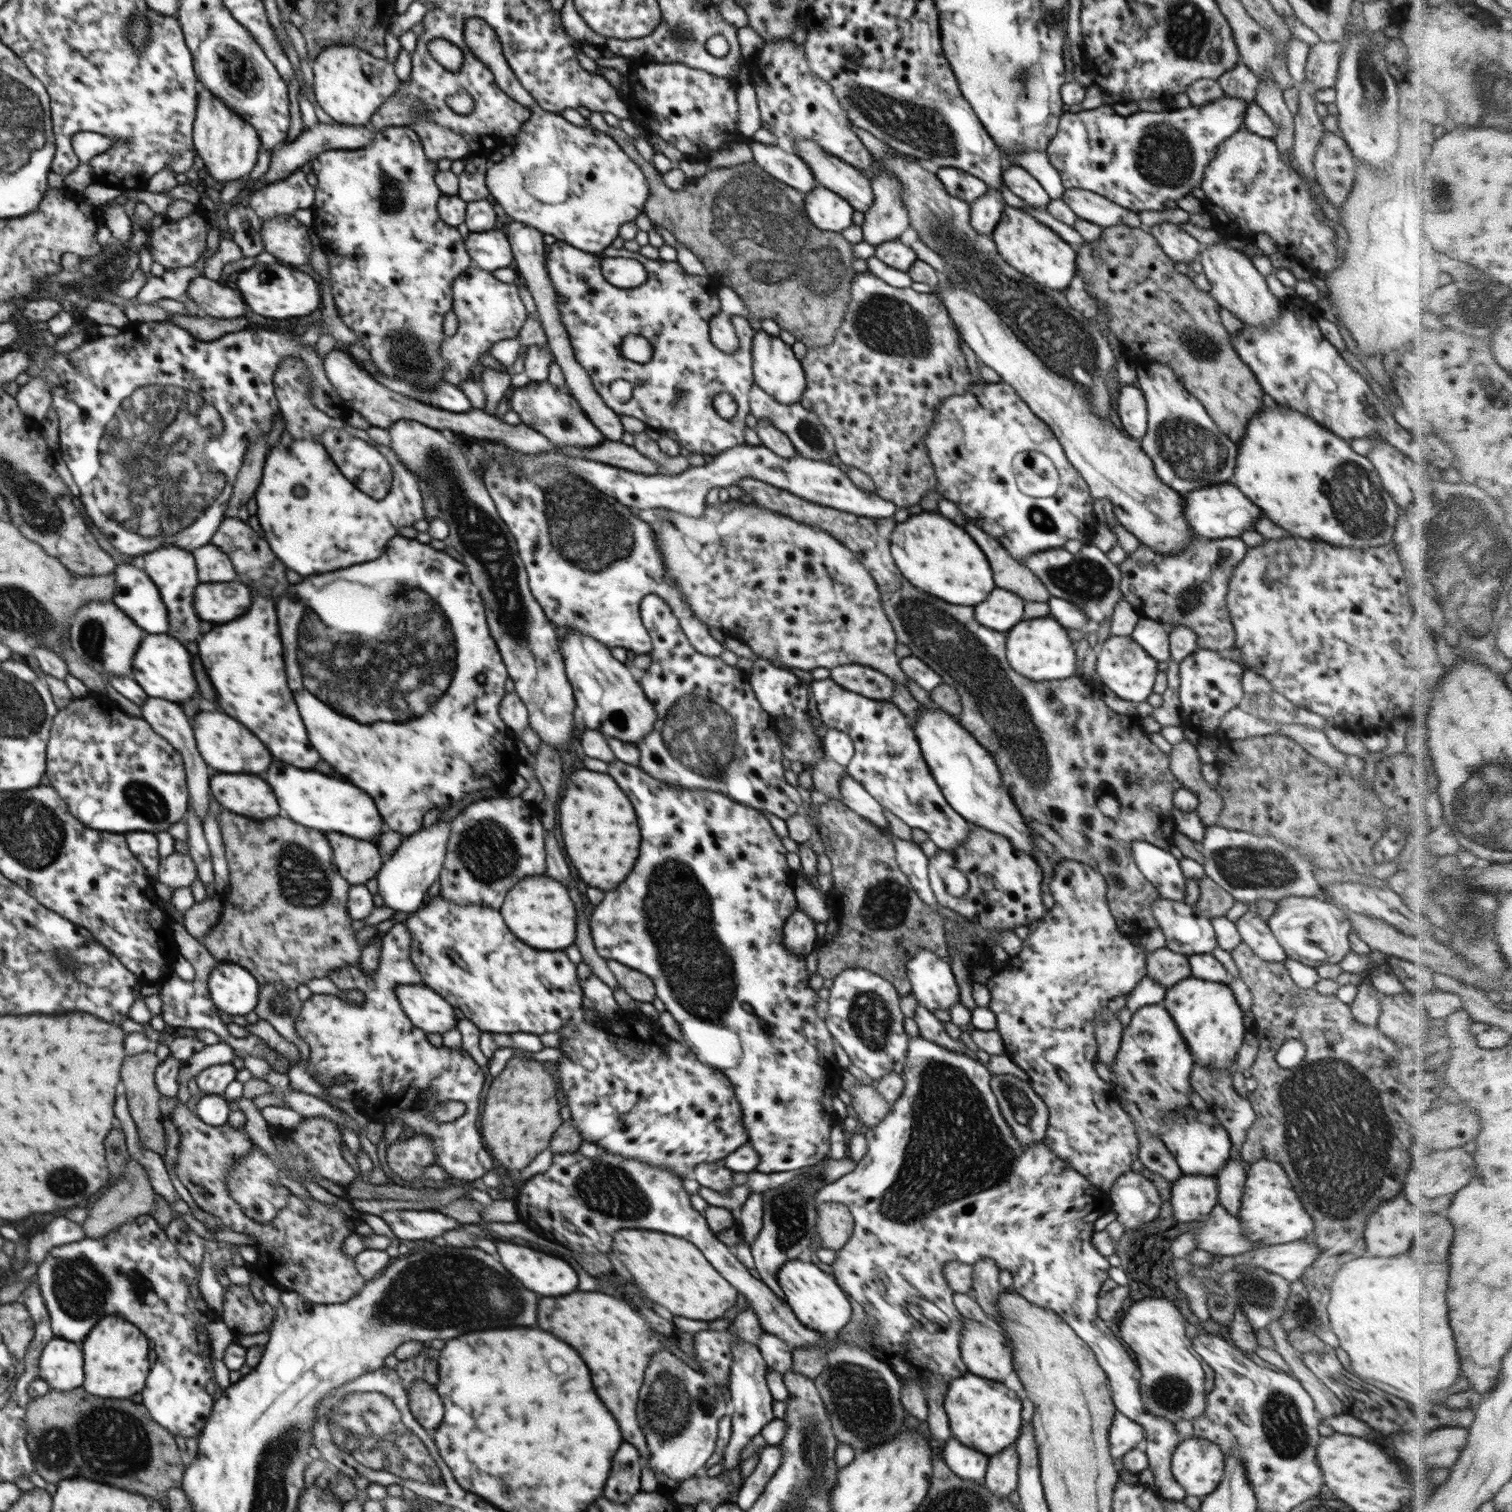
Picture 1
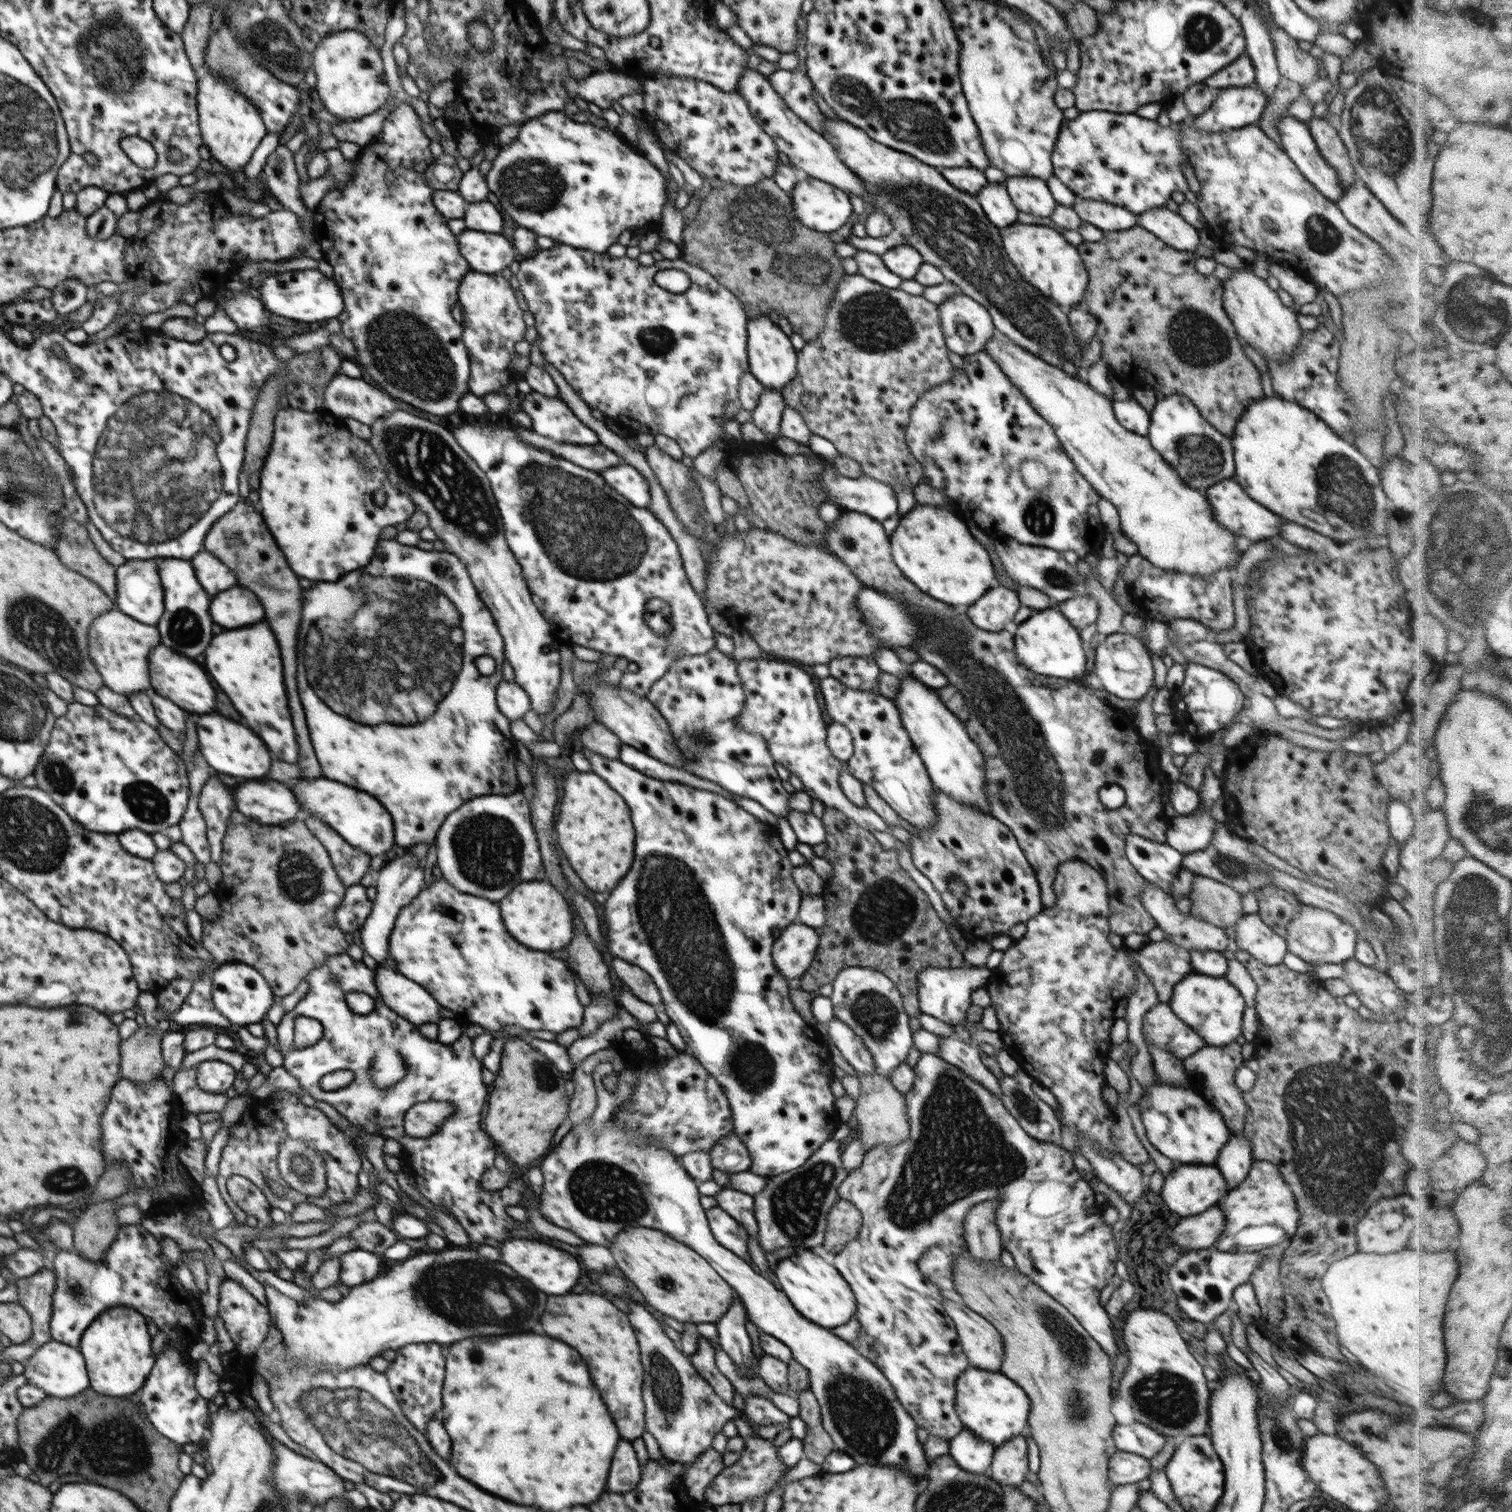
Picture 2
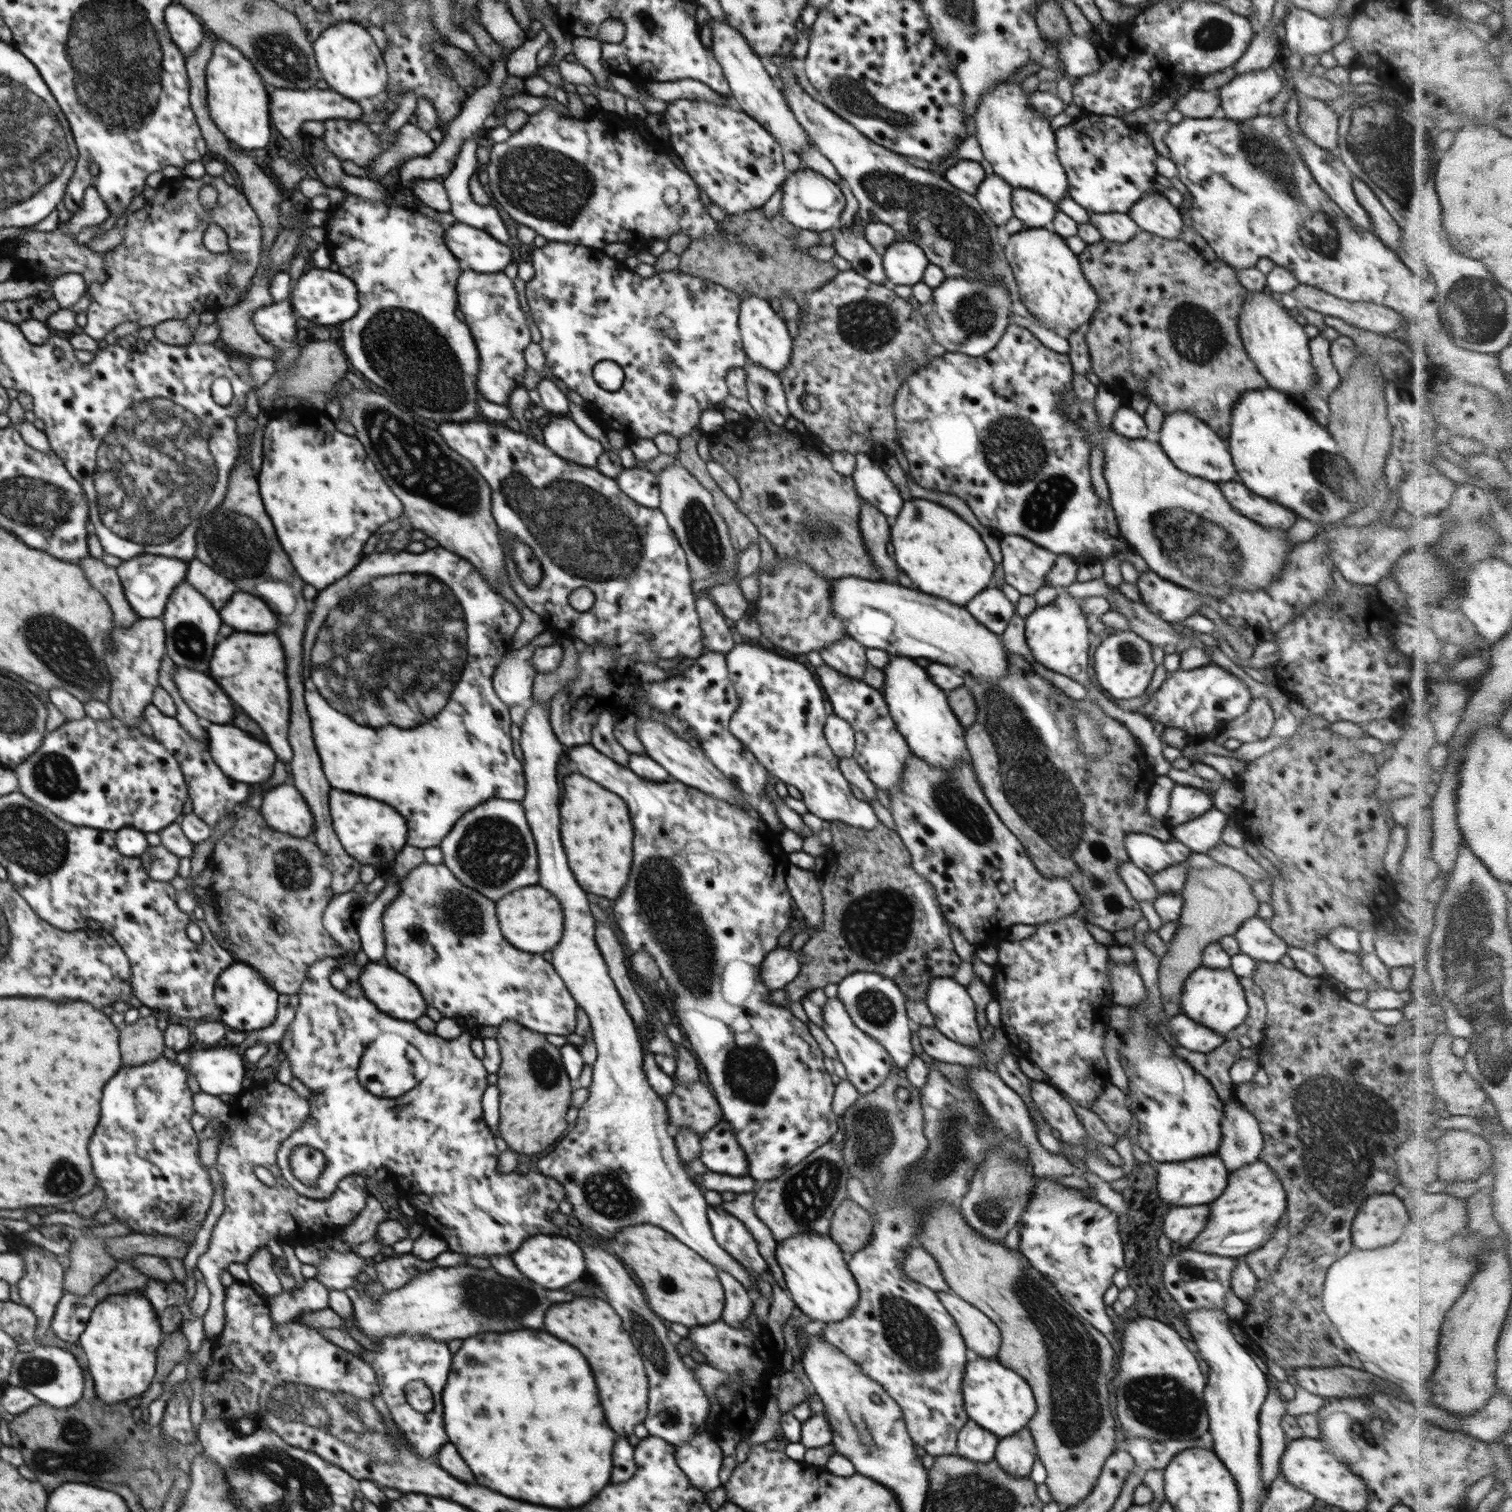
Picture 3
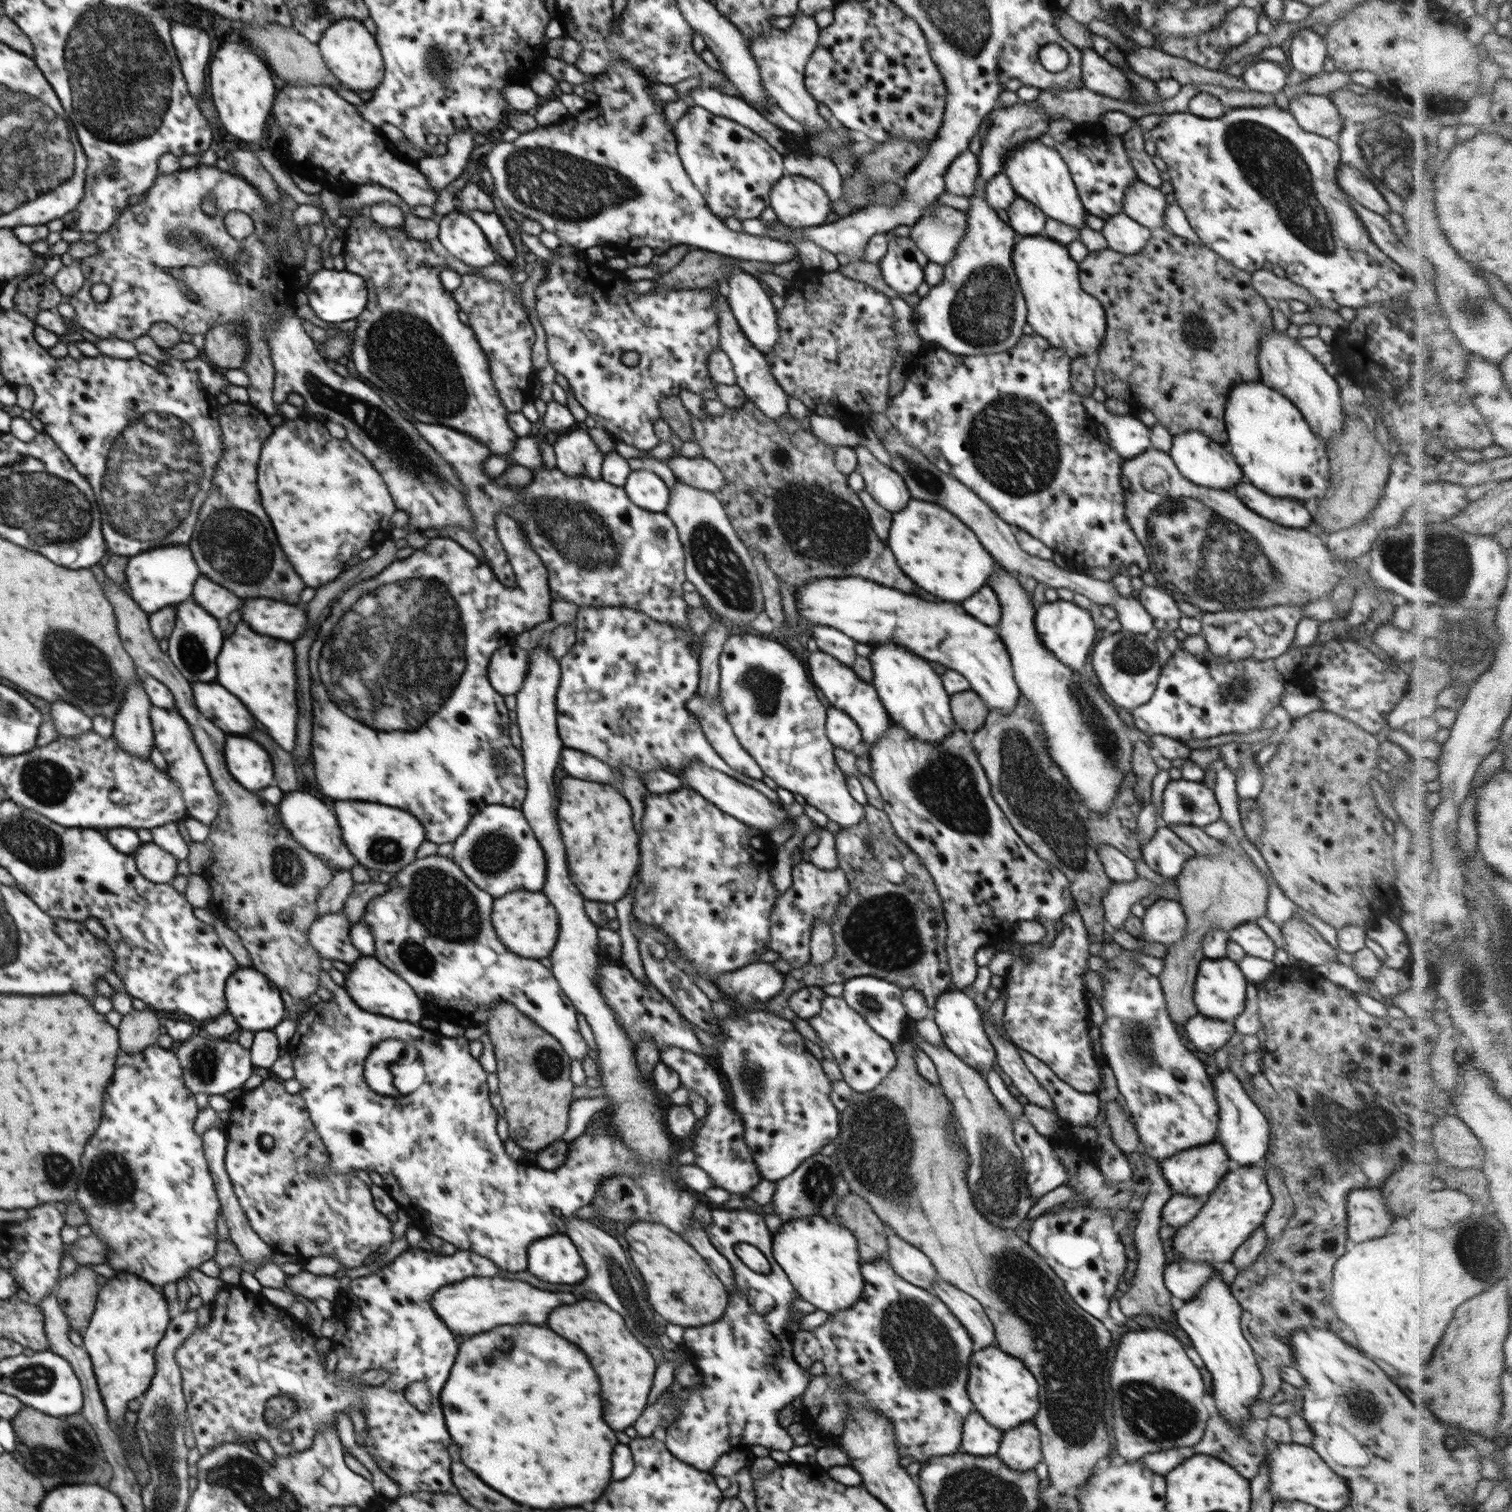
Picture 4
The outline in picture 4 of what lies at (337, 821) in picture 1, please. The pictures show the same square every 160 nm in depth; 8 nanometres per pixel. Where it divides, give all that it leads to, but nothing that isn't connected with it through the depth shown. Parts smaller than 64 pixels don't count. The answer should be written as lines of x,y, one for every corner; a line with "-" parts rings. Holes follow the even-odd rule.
354,800
332,802
331,807
342,829
346,846
366,869
397,873
415,859
417,850
426,841
425,826
422,826
418,818
401,808

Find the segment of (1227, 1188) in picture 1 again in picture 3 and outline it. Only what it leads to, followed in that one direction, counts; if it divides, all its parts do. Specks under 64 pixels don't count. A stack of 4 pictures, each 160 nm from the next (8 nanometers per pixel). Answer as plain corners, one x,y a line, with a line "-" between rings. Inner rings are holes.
1238,1099
1227,1100
1223,1113
1222,1142
1216,1154
1232,1172
1258,1161
1264,1142
1256,1117

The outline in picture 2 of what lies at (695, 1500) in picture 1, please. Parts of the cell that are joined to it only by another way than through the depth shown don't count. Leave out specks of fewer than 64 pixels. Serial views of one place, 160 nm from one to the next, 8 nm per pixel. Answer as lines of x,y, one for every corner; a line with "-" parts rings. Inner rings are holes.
750,1435
743,1437
745,1445
740,1458
732,1464
722,1469
722,1472
710,1482
704,1491
703,1502
712,1508
724,1505
742,1505
746,1500
767,1497
768,1493
776,1487
776,1482
780,1481
789,1468
780,1460
777,1447
772,1442
763,1437

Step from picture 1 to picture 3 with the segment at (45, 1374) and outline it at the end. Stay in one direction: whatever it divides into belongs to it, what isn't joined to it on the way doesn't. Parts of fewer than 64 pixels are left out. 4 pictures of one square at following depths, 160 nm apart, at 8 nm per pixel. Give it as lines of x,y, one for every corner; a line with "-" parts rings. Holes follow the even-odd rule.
42,1344
30,1352
18,1351
10,1376
7,1376
7,1384
24,1388
36,1396
38,1405
44,1403
54,1408
72,1407
79,1402
82,1390
85,1390
84,1368
76,1362
76,1356
66,1349

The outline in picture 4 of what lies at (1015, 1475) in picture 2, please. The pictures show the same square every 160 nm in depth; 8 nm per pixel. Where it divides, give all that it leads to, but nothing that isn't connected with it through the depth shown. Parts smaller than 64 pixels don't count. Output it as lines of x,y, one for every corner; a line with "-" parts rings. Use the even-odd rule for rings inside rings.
1028,1422
1004,1431
996,1455
1014,1470
1034,1469
1043,1460
1038,1427
1033,1422

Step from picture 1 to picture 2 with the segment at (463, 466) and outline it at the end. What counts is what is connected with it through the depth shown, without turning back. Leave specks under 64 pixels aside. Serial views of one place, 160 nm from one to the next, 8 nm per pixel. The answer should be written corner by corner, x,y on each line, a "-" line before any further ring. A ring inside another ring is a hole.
398,408
389,412
387,415
375,420
370,426
372,435
367,440
371,447
375,450
375,453
380,459
381,465
387,474
387,479
390,484
393,484
400,492
407,494
410,500
419,508
422,512
428,515
429,528
436,533
436,537
442,543
448,553
454,554
462,563
466,565
469,576
473,581
474,587
478,591
478,596
482,599
482,602
487,606
487,610
491,612
491,615
496,621
498,630
503,636
504,641
504,656
505,660
512,666
515,672
515,681
528,693
530,697
531,706
543,719
547,712
552,710
552,703
555,700
556,691
560,686
560,652
558,650
558,643
553,638
550,623
542,616
542,613
536,608
536,605
531,599
530,591
526,585
526,580
522,577
522,567
516,561
514,554
510,551
510,547
506,543
506,535
504,535
504,522
500,517
499,508
491,489
490,481
488,480
486,473
475,463
473,458
468,456
468,453
458,444
458,441
452,436
451,427
445,428
442,424
436,424
428,419
424,419
404,411
404,409

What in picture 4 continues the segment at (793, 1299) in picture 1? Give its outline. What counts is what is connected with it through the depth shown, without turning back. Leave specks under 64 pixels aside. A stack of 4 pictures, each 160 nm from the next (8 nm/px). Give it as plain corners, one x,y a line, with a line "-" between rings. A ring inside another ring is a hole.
820,1213
783,1222
778,1232
773,1234
772,1252
776,1262
784,1269
784,1273
794,1285
799,1298
810,1302
817,1310
823,1310
832,1317
838,1311
850,1308
860,1300
865,1285
860,1272
862,1260
857,1238
846,1225
830,1220

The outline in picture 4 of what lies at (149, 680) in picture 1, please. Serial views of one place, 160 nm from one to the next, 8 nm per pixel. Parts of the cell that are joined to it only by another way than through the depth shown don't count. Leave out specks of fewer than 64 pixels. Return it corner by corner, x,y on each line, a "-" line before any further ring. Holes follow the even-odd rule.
192,682
199,711
220,730
234,736
246,736
256,728
256,720
244,704
220,684

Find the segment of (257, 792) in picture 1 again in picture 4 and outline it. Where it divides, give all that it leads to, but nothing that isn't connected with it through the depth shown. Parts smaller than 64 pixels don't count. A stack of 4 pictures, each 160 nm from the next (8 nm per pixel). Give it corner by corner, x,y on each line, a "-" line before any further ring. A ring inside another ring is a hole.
301,788
284,794
284,799
277,806
282,824
306,850
329,862
336,870
351,870
359,863
342,838
342,829
331,803
315,798

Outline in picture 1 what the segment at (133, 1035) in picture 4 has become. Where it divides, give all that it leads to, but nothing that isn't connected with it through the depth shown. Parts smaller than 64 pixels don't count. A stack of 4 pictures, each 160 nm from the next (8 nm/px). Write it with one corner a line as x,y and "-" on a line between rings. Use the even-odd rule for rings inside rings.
152,1051
141,1052
130,1056
122,1068
122,1082
124,1082
125,1093
127,1096
130,1114
134,1119
138,1138
142,1142
142,1146
153,1150
158,1154
163,1154
166,1150
165,1131
160,1124
160,1110
158,1110
158,1084
154,1080
154,1072
158,1067
158,1058
152,1054

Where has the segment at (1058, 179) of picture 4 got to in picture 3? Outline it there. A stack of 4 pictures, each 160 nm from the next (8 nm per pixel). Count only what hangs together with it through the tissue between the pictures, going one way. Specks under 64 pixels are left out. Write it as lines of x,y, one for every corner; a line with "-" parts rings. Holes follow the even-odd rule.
1014,73
1010,79
998,83
994,89
989,90
976,109
974,115
975,135
981,146
983,157
990,162
994,170
994,175
1002,178
1012,189
1028,189
1042,196
1045,196
1051,204
1056,204
1068,193
1068,180
1066,178
1065,168
1060,164
1057,155
1057,146
1055,143
1055,131
1050,127
1052,119
1040,117
1034,113
1030,107
1030,95
1028,91
1022,88
1021,84
1014,82
1018,73

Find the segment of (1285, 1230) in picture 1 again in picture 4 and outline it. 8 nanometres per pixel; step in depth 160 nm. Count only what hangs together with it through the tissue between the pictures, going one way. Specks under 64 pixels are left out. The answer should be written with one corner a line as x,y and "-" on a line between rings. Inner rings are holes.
1234,1165
1222,1180
1218,1188
1210,1194
1208,1202
1190,1222
1172,1237
1173,1248
1181,1258
1194,1262
1219,1263
1230,1261
1236,1249
1259,1226
1263,1226
1273,1198
1261,1165

